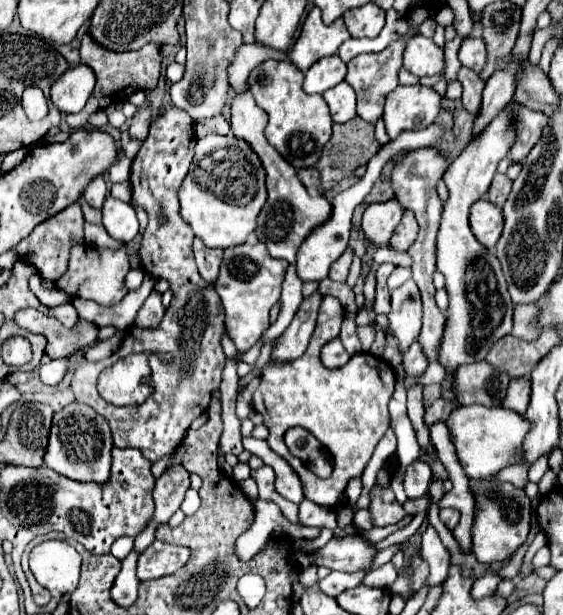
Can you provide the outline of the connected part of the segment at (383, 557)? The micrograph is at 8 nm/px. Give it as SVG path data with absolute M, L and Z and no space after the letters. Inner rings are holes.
M392 545L392 547L384 549L384 551L380 551L380 553L376 555L374 563L372 563L372 569L374 569L374 567L380 567L380 565L384 565L384 563L388 563L388 561L394 557L394 553L396 553L398 549L400 549L400 545Z

